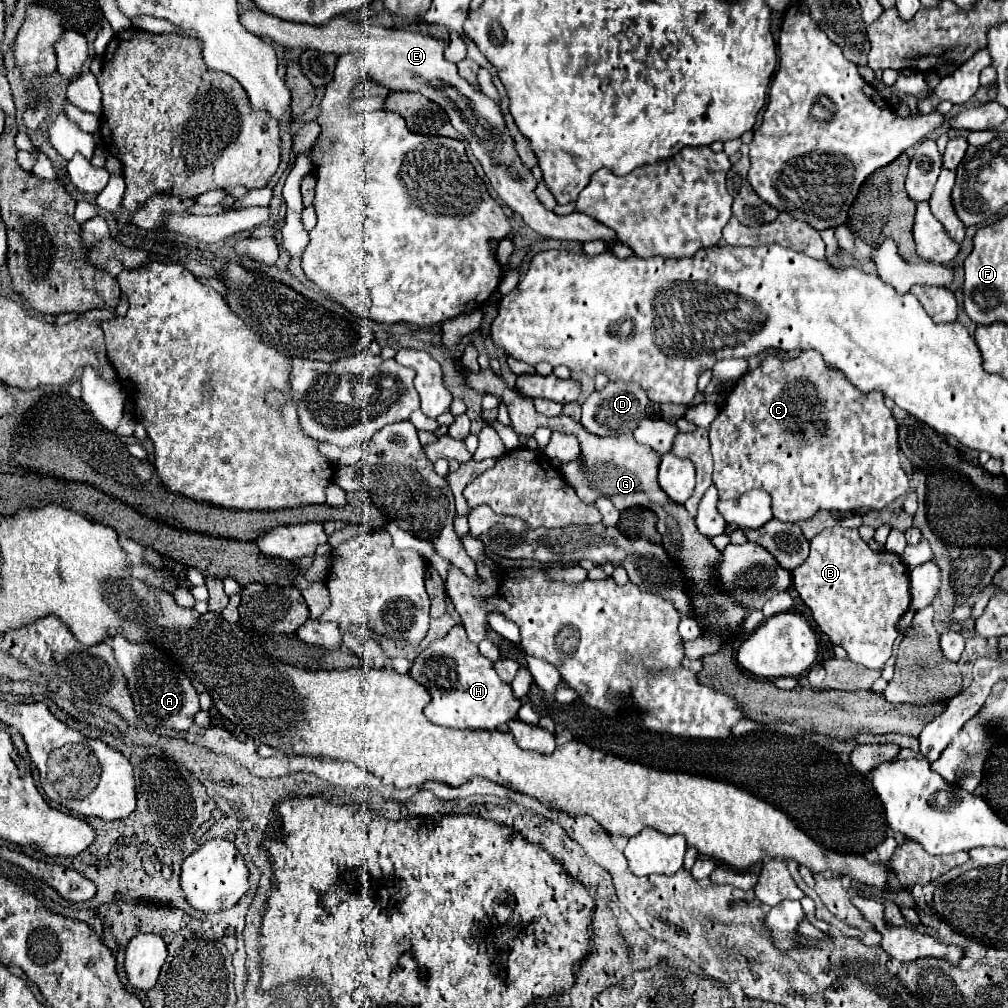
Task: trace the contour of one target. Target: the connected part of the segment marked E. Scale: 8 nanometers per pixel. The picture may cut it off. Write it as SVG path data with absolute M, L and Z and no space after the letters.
M252 9L246 13L240 13L240 19L250 33L258 37L268 37L292 49L318 49L320 53L334 53L334 55L354 51L360 57L360 69L366 71L376 83L386 85L390 91L414 91L438 103L448 113L452 127L460 131L470 143L470 149L474 157L480 161L494 191L502 197L502 201L514 213L522 215L526 225L530 225L538 235L550 237L550 239L580 241L580 243L594 241L594 239L600 239L600 241L616 239L614 229L608 229L606 225L598 223L588 215L572 213L572 215L560 217L554 211L548 211L540 203L540 199L534 193L538 181L532 177L532 171L524 167L522 159L518 157L518 151L514 149L514 139L502 119L498 105L484 93L478 93L466 79L458 75L456 65L444 59L444 49L446 49L444 41L438 41L430 35L422 35L418 31L386 29L380 25L360 25L360 23L348 21L346 17L334 17L322 27L316 27L306 23L284 21L268 13L262 13L260 9Z

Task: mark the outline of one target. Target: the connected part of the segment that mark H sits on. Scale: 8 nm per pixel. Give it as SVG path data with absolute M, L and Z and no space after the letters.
M454 625L444 639L422 649L410 667L410 677L432 693L426 717L442 727L498 729L510 719L516 719L520 709L520 699L516 699L512 687L498 677L494 663L478 651L478 645L468 641L464 625Z

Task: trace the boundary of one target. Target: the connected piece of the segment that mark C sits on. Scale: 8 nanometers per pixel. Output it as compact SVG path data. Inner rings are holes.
M804 351L798 359L790 359L790 361L782 361L776 355L768 355L758 369L744 373L736 381L732 391L728 393L724 405L720 407L718 417L710 425L710 449L712 449L712 457L714 457L712 481L720 491L720 499L734 499L750 489L764 489L772 495L774 517L780 521L788 521L788 523L808 519L822 509L856 511L856 513L870 511L870 509L884 509L908 493L908 477L902 471L900 457L898 457L898 423L896 423L892 411L884 405L884 395L878 391L862 393L862 391L854 389L844 377L838 377L838 373L830 373L830 369L826 369L826 363L822 361L822 355L818 351Z

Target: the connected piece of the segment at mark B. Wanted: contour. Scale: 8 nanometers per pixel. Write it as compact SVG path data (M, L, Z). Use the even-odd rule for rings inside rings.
M834 525L810 541L808 559L790 573L794 589L830 641L842 645L852 661L868 669L884 669L898 637L894 623L910 607L910 575L902 559L872 551L858 529Z

